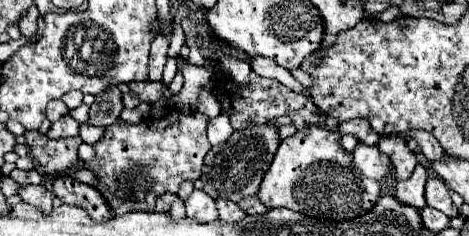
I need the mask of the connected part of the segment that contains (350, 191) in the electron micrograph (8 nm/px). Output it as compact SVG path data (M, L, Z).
M324 127L296 131L280 143L274 161L260 185L260 201L266 207L288 207L320 219L350 219L372 209L380 197L380 185L364 177L352 163L352 153L340 145L340 133Z

